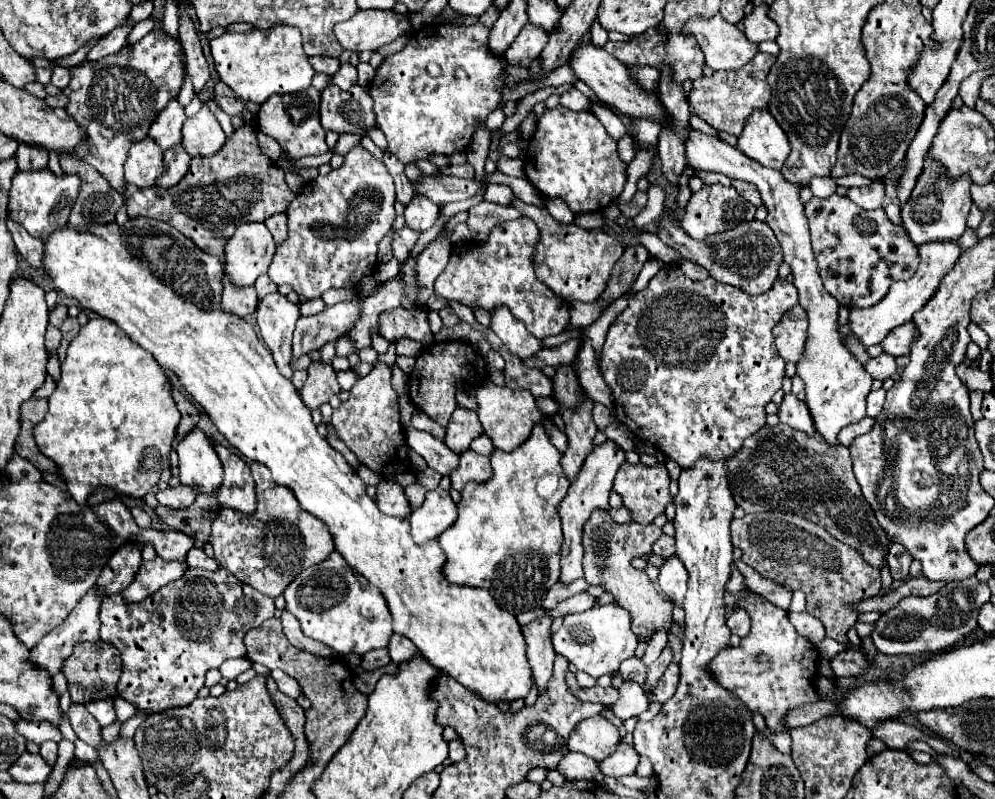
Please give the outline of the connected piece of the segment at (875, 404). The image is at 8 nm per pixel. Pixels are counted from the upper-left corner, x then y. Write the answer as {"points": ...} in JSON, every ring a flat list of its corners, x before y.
{"points":[[883,388,873,390,873,392,867,396,867,416,875,418,875,416,881,412,883,402,885,402,885,390,883,390]]}

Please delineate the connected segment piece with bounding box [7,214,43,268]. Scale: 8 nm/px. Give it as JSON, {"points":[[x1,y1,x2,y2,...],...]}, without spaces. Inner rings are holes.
{"points":[[7,214,7,228,9,234,13,236,15,248,19,250,19,254,35,268,41,268,41,256,43,256,43,242,39,238,33,238,19,222,11,220]]}

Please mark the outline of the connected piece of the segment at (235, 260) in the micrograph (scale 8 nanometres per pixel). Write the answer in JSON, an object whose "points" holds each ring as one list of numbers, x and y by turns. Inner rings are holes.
{"points":[[263,222,243,224,225,244,223,268,229,282,237,288,253,286,261,274,267,274,275,254,275,240]]}

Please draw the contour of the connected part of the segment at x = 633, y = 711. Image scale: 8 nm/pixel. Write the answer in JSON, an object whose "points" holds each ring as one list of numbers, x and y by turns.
{"points":[[627,680,621,688,619,688,619,700,615,702,615,706,609,706,613,710,613,714,619,720,629,720,633,716,639,716,641,712,645,712,649,708,649,698,643,692,643,688,631,680]]}

